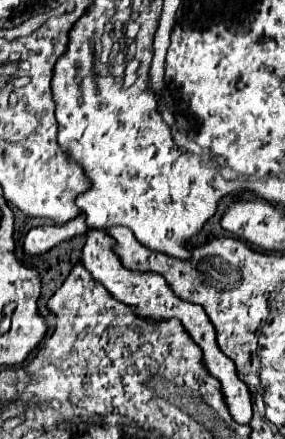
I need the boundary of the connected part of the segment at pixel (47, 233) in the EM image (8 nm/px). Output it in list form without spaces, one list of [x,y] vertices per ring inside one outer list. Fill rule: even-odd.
[[[85,214],[77,216],[75,220],[67,222],[65,226],[38,226],[31,228],[25,234],[23,240],[23,250],[29,256],[41,256],[49,252],[53,246],[57,246],[63,240],[69,240],[77,234],[85,234],[87,224],[85,224]]]

